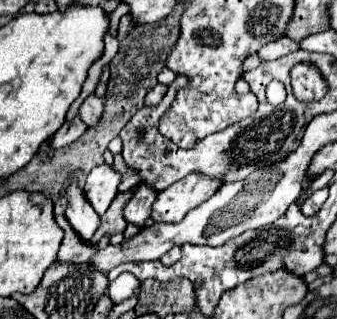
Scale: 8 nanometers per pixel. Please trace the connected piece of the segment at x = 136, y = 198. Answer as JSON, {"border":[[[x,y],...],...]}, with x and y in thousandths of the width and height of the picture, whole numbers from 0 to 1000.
{"border":[[[436,577],[407,583],[395,621],[371,646],[371,690],[424,708],[430,690],[448,677],[448,639],[460,633],[460,614],[466,614],[460,589],[436,589]]]}

